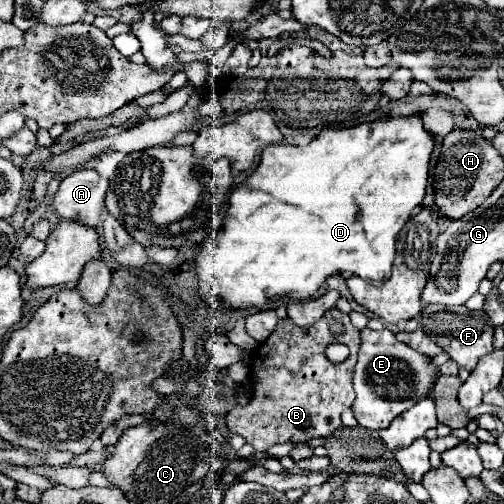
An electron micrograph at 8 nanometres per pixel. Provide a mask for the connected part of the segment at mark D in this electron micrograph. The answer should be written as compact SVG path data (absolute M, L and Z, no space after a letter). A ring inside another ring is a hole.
M402 116L402 118L388 118L388 120L378 120L372 124L360 124L352 128L322 128L320 134L308 144L308 146L268 146L260 154L260 164L252 172L252 176L246 180L244 186L236 188L230 194L228 200L228 214L226 220L214 230L216 234L210 234L202 250L196 256L196 274L198 274L198 288L196 294L204 298L210 306L212 312L218 312L222 308L232 308L232 310L246 310L246 308L262 308L266 304L266 298L292 298L292 300L302 300L302 298L312 298L320 286L324 284L326 278L334 274L354 274L364 280L388 280L390 278L390 268L396 256L396 236L402 230L402 226L408 222L410 212L416 204L422 202L426 194L426 180L428 180L428 168L430 168L430 154L434 150L434 136L422 128L420 116Z

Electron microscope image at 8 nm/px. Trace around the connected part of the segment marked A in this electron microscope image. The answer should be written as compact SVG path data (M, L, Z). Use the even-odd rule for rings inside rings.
M78 168L62 178L52 206L64 220L82 220L100 228L100 206L106 190L108 180L100 178L96 170Z

